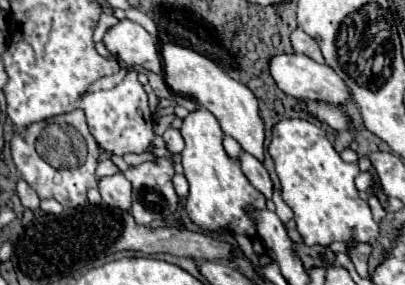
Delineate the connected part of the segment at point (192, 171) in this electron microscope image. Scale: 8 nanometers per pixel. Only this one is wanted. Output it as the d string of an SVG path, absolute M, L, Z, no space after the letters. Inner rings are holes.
M204 108L190 112L182 124L182 138L186 148L182 150L182 166L184 176L190 184L190 194L186 200L186 210L190 220L202 228L204 232L226 230L228 234L244 234L250 240L256 238L256 222L252 222L252 214L248 210L266 210L266 198L244 178L240 170L240 160L230 158L222 146L222 130L214 114Z

